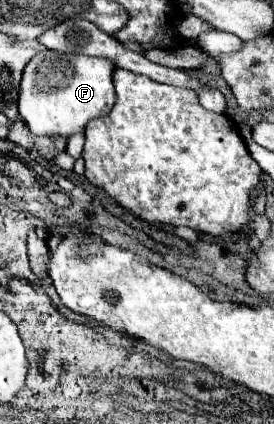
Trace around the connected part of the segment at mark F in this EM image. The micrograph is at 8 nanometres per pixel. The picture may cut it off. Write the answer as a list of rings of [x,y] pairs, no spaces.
[[[44,50],[36,54],[24,68],[18,110],[20,118],[34,134],[72,136],[98,116],[106,116],[114,106],[114,62],[106,58],[90,58],[84,54],[62,54]]]

